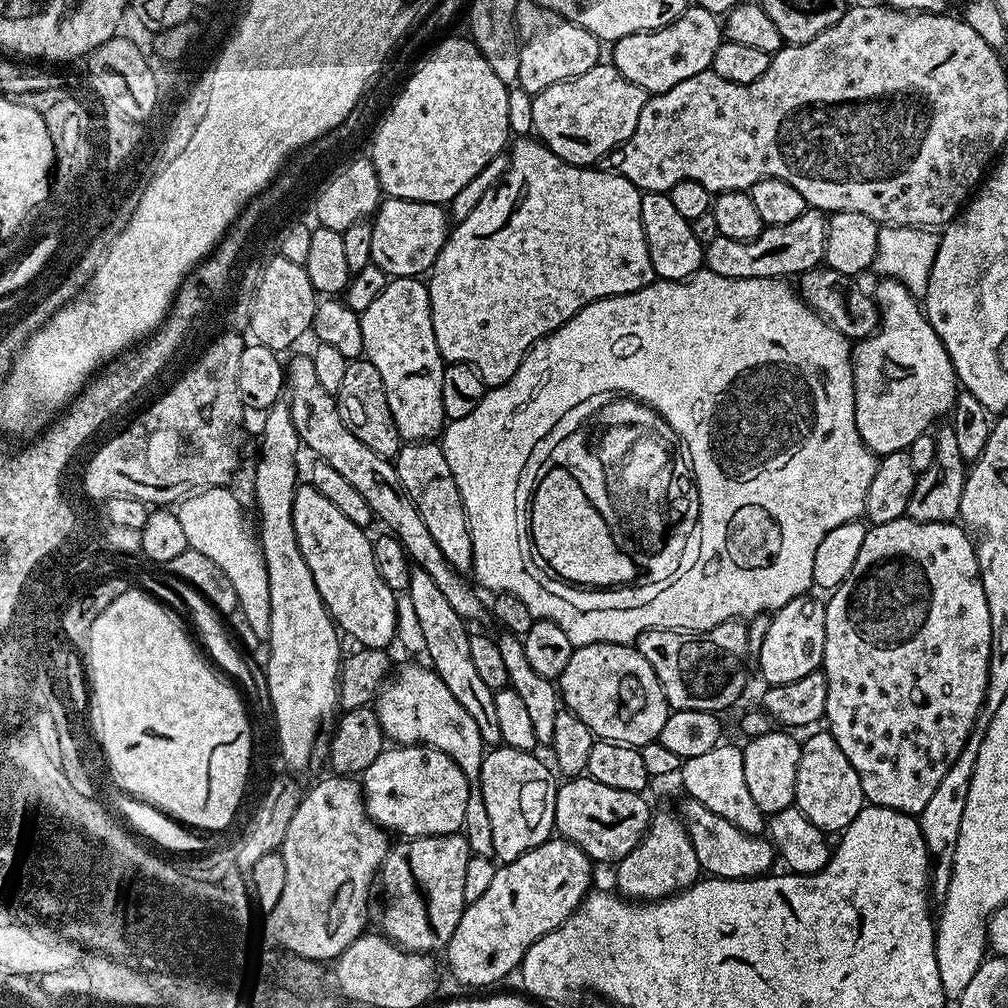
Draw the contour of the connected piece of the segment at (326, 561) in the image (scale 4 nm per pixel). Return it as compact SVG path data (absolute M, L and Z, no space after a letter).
M304 482L297 487L292 506L294 518L294 534L298 538L298 546L302 550L302 558L306 558L306 566L310 566L310 574L314 574L314 586L318 586L318 594L328 607L332 622L345 637L353 636L360 648L387 649L388 643L398 636L398 596L397 593L382 582L382 574L378 574L378 566L374 566L374 550L369 533L363 528L354 526L326 494L314 490L311 482Z

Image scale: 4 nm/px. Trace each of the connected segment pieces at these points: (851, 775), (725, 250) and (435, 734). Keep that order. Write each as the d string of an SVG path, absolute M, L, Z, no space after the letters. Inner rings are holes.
M813 731L813 736L808 741L805 739L800 746L795 806L800 808L809 822L820 828L823 833L840 834L866 807L862 782L858 782L858 770L850 766L850 758L842 754L842 746L838 746L831 732L815 732Z
M808 208L794 222L769 224L758 234L758 238L738 242L734 238L717 236L704 245L703 267L713 277L721 280L749 280L750 278L798 278L811 268L821 267L826 250L828 222L825 213L817 208Z
M404 664L400 669L391 673L390 679L380 688L374 700L376 720L380 724L380 731L393 745L422 744L425 748L442 750L462 770L462 774L469 785L476 786L480 783L480 767L484 761L486 745L482 734L478 734L478 726L466 710L462 710L462 702L450 694L446 682L431 667L423 668L420 664Z

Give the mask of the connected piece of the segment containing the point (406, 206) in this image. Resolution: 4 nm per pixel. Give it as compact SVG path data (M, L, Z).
M406 198L381 199L380 206L371 217L370 223L372 263L378 265L389 278L423 277L438 258L450 231L449 213L441 205L414 202Z

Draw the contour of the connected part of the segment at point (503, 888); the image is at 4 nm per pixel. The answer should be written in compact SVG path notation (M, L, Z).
M550 838L526 854L501 863L489 888L478 902L465 907L446 949L448 968L460 984L484 988L515 973L526 950L550 934L581 907L592 884L593 861L576 844L563 838Z

